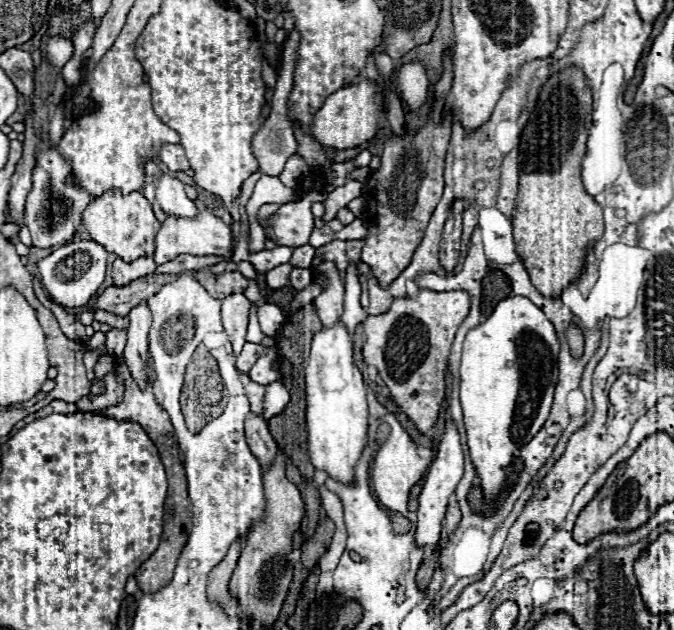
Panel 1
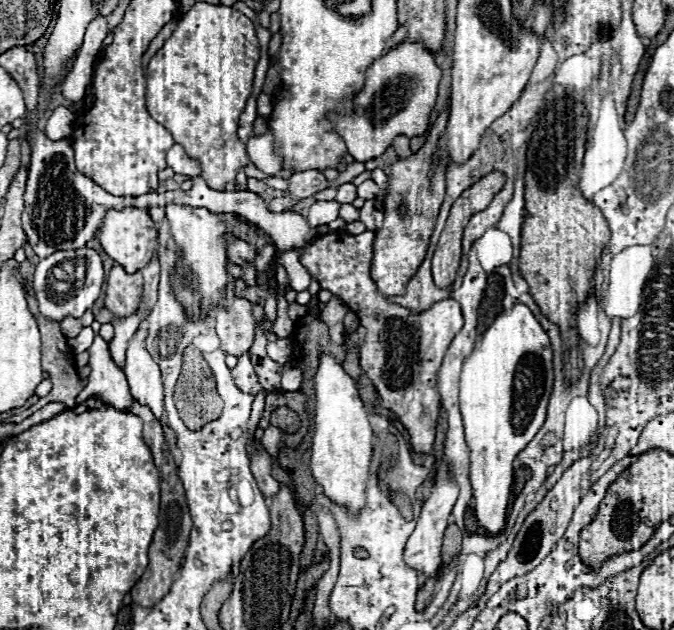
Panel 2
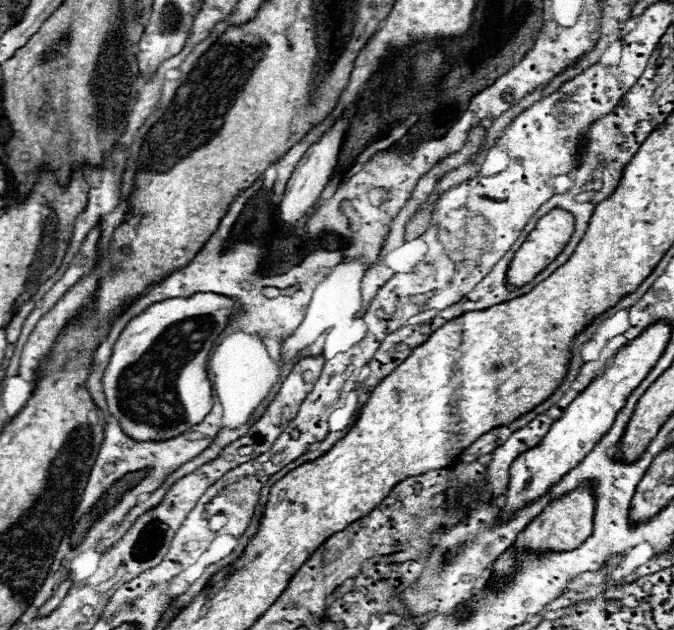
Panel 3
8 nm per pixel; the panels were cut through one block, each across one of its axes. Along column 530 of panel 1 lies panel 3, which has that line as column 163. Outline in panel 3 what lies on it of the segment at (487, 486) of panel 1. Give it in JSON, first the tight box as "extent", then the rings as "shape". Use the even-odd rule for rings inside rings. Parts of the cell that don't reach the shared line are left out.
{"extent":[104,292,236,440],"shape":[[[212,292],[194,294],[192,298],[170,298],[152,304],[120,334],[110,364],[104,374],[104,394],[114,418],[122,424],[122,430],[136,440],[166,440],[184,434],[190,426],[200,424],[212,410],[212,384],[206,372],[206,358],[218,334],[226,328],[230,314],[236,312],[236,300],[218,296]]]}

